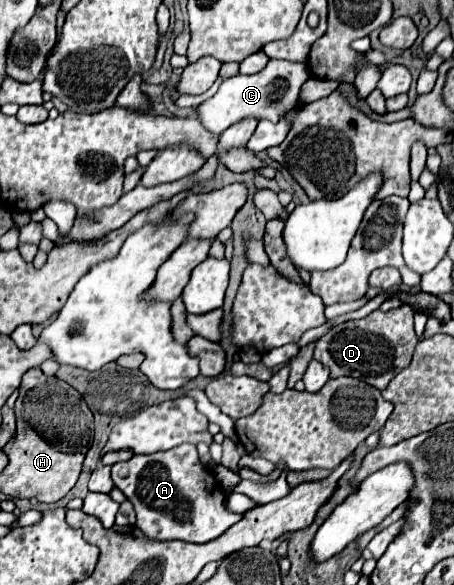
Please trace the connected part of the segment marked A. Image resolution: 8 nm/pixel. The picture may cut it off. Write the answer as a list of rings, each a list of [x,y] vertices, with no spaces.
[[[179,445],[169,451],[157,451],[149,455],[133,455],[129,461],[115,463],[111,467],[111,475],[115,485],[127,495],[127,499],[135,505],[137,511],[137,527],[145,537],[153,541],[189,541],[189,543],[207,543],[219,537],[225,529],[241,519],[239,513],[231,513],[225,509],[225,495],[221,483],[215,475],[199,463],[195,445]]]

